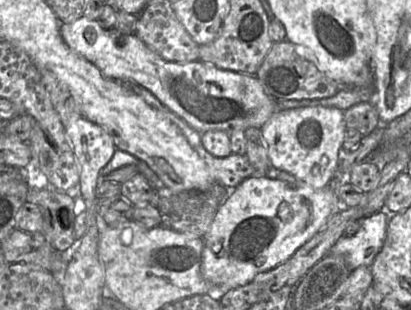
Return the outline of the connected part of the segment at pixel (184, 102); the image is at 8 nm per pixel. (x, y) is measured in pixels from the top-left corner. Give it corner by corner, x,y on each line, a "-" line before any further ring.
85,16
72,23
61,23
60,33
71,50
94,64
106,77
130,80
146,88
199,133
222,130
230,135
233,130
260,129
277,110
276,100
266,94
255,74
219,69
201,61
166,61
136,34
103,29
96,20

